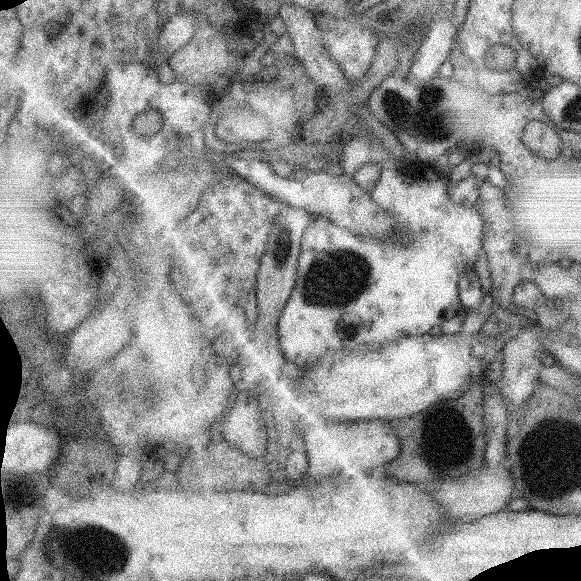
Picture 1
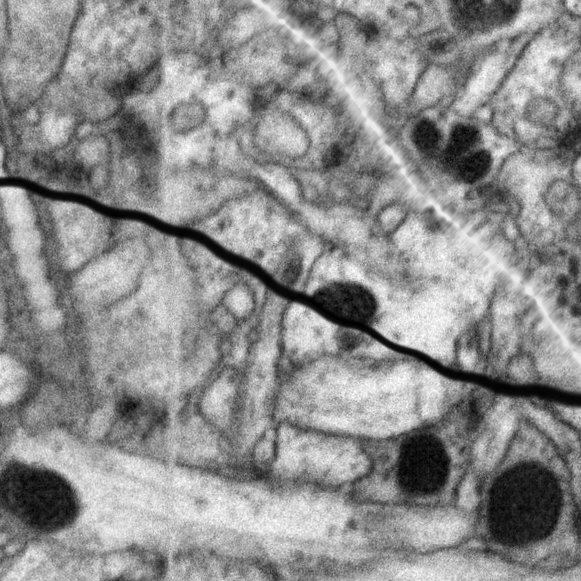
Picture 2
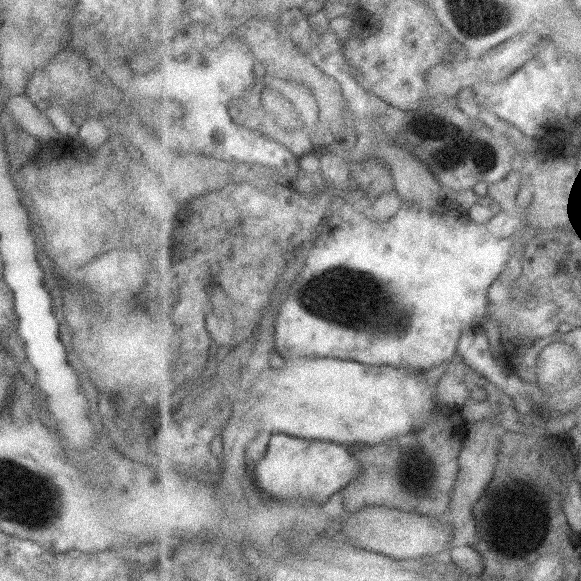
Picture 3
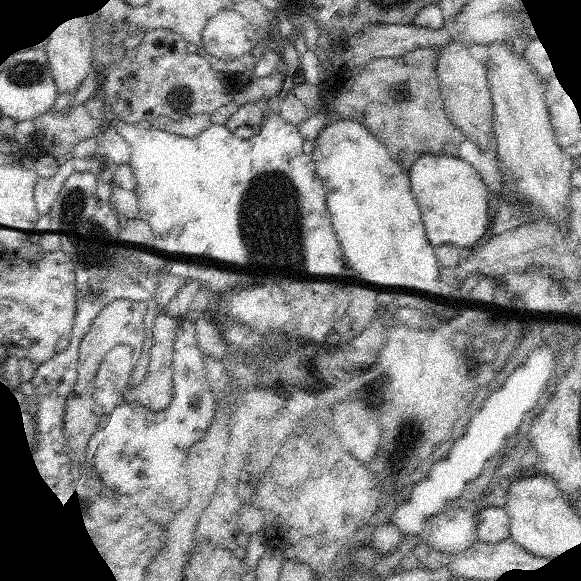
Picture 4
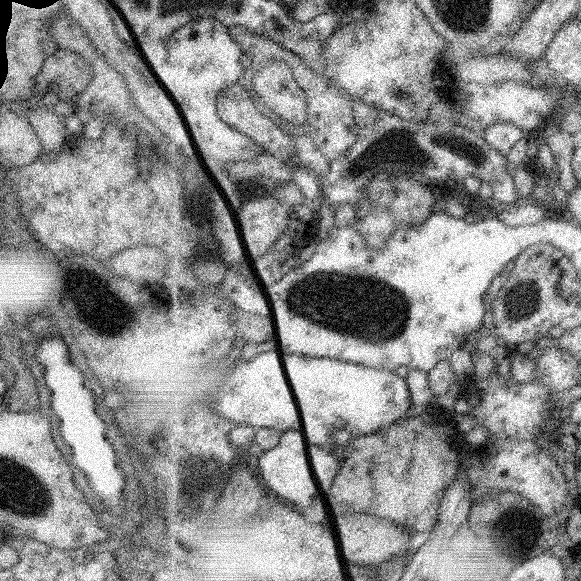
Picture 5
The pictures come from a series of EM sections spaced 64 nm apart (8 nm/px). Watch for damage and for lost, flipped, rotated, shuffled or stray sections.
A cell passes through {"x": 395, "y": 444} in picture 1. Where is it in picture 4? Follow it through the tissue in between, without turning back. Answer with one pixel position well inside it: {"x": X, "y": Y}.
{"x": 451, "y": 196}

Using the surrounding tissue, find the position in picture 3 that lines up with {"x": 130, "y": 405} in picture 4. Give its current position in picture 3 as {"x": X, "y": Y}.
{"x": 247, "y": 79}

